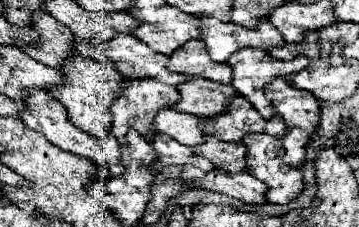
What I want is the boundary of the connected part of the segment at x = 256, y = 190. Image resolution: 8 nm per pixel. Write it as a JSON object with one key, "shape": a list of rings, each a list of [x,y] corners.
{"shape":[[[190,169],[192,173],[182,173],[184,181],[190,175],[192,185],[196,187],[206,187],[224,195],[230,195],[234,199],[240,199],[244,203],[264,203],[266,201],[266,185],[250,175],[248,171],[240,173],[230,173],[222,169],[212,169],[210,173],[204,173],[200,169]]]}

